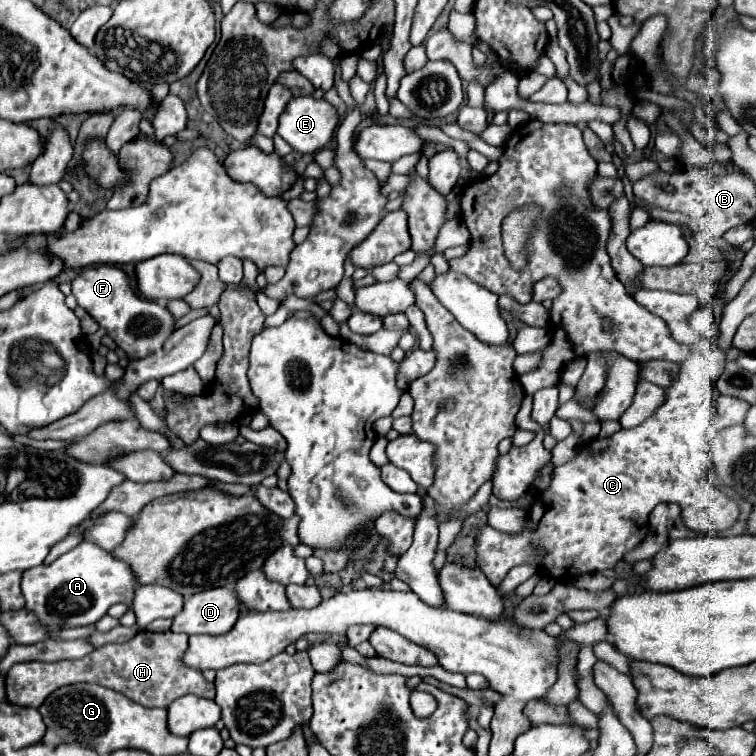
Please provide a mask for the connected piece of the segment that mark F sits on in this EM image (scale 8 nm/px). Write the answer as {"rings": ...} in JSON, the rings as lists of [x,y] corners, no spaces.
{"rings":[[[102,264],[94,268],[84,268],[70,282],[70,286],[72,294],[78,300],[78,306],[82,306],[100,324],[100,328],[106,328],[108,336],[126,354],[130,354],[130,358],[144,358],[148,354],[158,352],[166,338],[172,334],[172,314],[162,304],[146,300],[138,292],[134,292],[130,278],[116,266]]]}

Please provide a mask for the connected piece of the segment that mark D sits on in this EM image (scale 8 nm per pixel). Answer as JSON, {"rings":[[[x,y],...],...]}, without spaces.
{"rings":[[[210,588],[188,598],[184,610],[174,616],[172,632],[184,634],[224,634],[230,632],[240,616],[236,590]]]}

